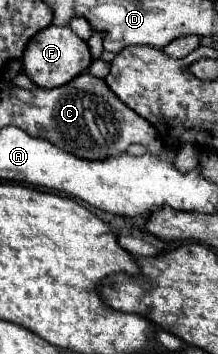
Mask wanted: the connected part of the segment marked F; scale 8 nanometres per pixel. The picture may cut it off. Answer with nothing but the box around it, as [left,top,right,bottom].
[23,26,91,88]

